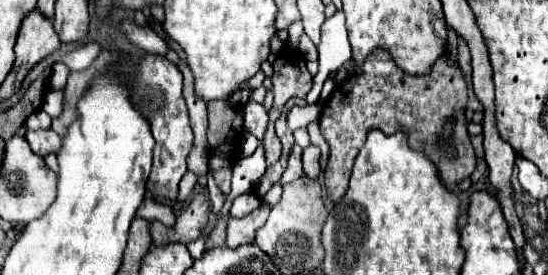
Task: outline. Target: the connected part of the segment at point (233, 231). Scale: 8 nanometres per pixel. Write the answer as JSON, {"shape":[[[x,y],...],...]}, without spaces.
{"shape":[[[260,201],[258,209],[254,209],[252,213],[248,213],[246,217],[240,219],[230,219],[228,221],[228,237],[226,237],[226,245],[228,247],[236,247],[242,243],[250,243],[254,241],[254,233],[258,227],[262,227],[266,223],[270,215],[270,205]]]}

